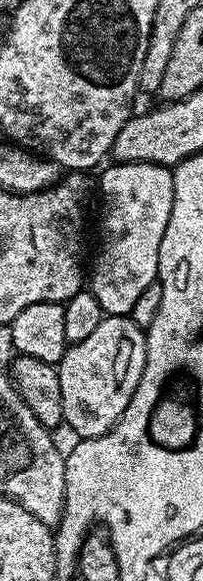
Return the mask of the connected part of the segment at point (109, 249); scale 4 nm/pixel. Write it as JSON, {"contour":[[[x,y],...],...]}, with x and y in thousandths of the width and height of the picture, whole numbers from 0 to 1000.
{"contour":[[[709,277],[562,279],[498,296],[488,332],[507,337],[507,423],[468,442],[468,458],[438,463],[438,501],[498,522],[512,540],[552,546],[616,546],[690,513],[695,504],[783,473],[783,427],[852,363],[857,296],[813,284],[714,281]]]}

